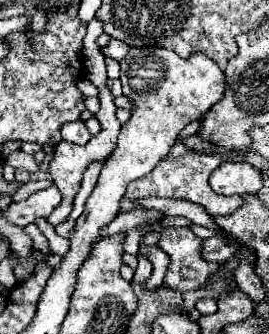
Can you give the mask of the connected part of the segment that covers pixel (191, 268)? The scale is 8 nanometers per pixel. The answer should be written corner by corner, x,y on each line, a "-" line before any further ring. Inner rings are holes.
168,227
160,233
156,243
168,257
170,265
164,275
164,287
172,291
204,289
210,275
218,273
218,263
208,263
202,257
202,239
188,227

